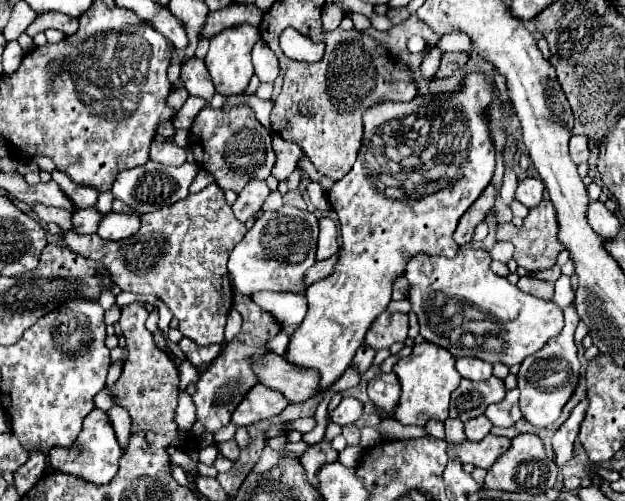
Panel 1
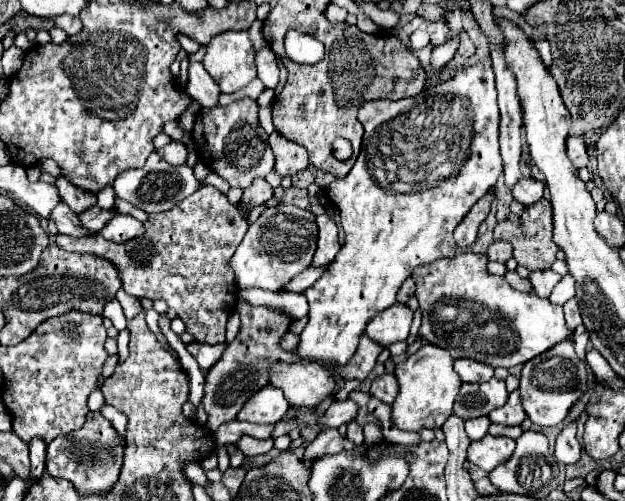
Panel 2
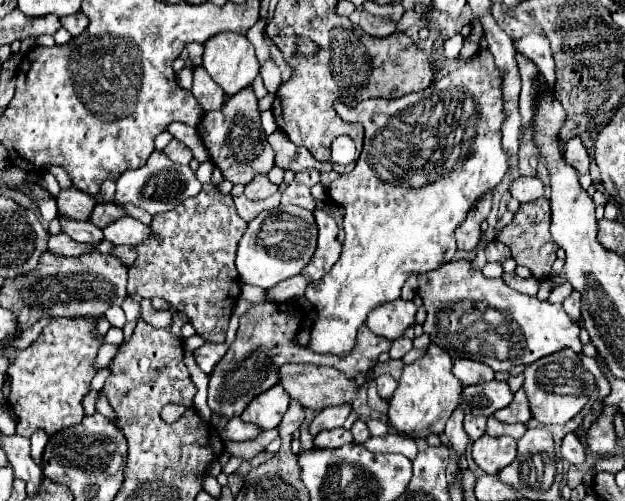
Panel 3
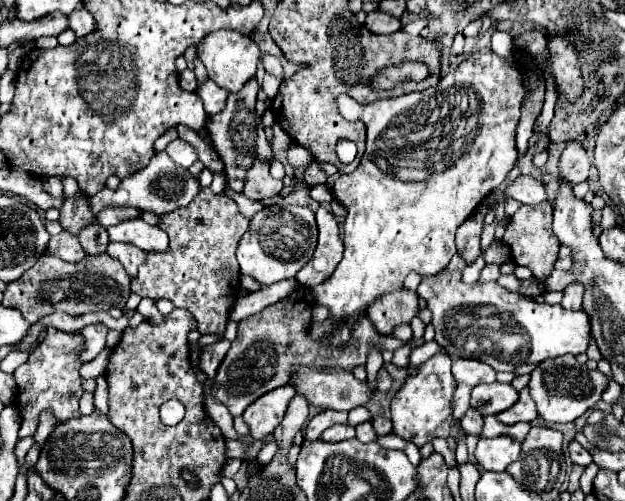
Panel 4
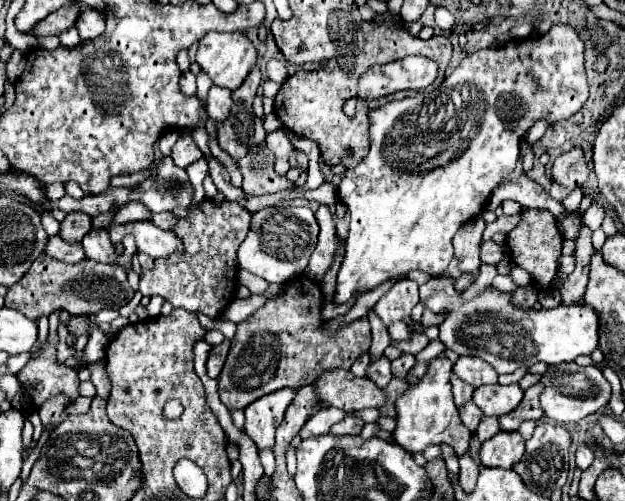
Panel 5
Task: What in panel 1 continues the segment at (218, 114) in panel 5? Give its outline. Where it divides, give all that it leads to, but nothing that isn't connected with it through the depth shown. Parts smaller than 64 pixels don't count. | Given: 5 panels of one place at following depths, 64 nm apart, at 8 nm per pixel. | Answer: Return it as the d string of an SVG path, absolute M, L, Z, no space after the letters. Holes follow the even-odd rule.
M196 56L188 58L182 64L180 80L184 82L188 94L192 94L192 96L202 96L202 98L212 98L214 96L214 84L210 80L208 68L206 68L202 58L196 58Z

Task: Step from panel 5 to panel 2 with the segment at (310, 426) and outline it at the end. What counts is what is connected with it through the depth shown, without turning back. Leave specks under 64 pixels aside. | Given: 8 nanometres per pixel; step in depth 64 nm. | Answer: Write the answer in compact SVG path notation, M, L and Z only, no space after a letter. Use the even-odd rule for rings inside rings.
M344 400L344 402L334 402L328 410L326 410L326 414L324 414L324 418L322 418L322 424L326 426L326 428L338 428L338 426L342 426L342 424L348 424L348 422L352 422L354 418L356 418L356 414L358 414L358 404L354 402L354 400Z

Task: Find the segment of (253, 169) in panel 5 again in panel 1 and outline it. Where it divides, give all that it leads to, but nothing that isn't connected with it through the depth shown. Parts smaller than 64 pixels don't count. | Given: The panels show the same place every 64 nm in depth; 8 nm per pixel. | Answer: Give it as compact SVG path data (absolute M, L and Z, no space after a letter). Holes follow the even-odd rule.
M252 180L246 184L246 188L238 194L236 202L232 204L232 212L236 216L236 220L246 222L248 218L252 218L256 212L260 212L264 200L268 198L270 188L266 186L266 182L262 180Z

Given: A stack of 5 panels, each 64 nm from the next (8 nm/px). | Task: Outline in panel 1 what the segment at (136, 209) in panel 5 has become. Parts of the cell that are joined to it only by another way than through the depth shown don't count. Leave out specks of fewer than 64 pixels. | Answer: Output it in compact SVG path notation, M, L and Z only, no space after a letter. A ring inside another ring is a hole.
M86 208L86 210L76 210L72 214L72 230L78 234L92 234L98 228L102 214L96 208Z

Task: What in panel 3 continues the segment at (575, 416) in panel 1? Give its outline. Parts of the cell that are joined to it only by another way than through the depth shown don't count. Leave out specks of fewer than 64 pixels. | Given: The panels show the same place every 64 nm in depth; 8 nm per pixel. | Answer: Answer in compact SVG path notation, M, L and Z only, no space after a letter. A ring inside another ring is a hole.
M566 434L562 438L562 446L560 446L560 454L564 460L568 460L570 464L582 464L586 458L586 448L580 444L576 434Z

